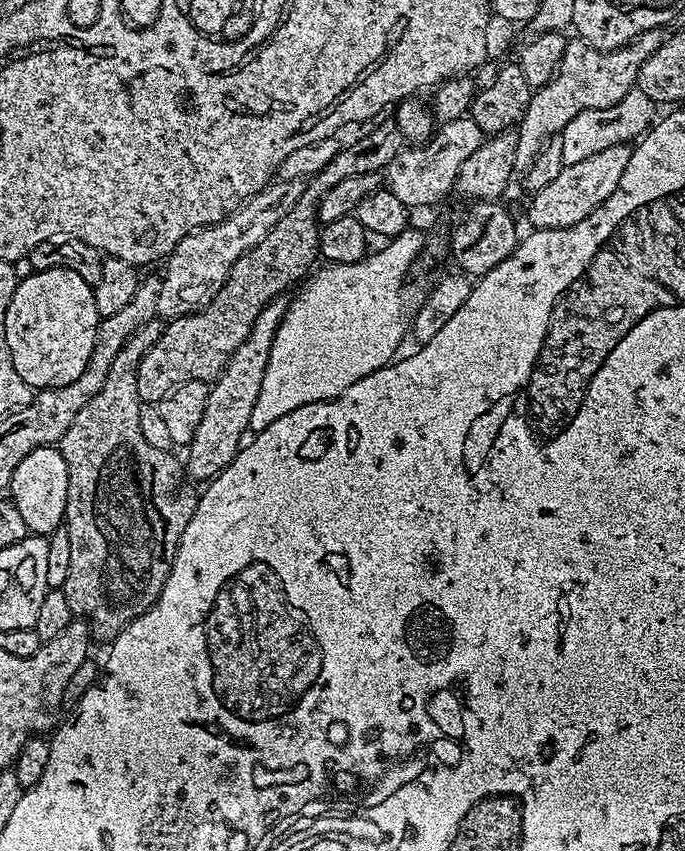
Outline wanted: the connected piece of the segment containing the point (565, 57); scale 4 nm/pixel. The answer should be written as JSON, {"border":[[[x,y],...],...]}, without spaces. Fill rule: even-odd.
{"border":[[[651,28],[637,36],[635,41],[625,47],[603,52],[590,47],[579,38],[569,39],[566,54],[562,54],[562,62],[558,66],[556,76],[546,82],[546,86],[535,89],[530,98],[530,106],[526,106],[526,114],[520,119],[516,132],[516,162],[527,166],[538,155],[549,140],[559,137],[566,122],[582,110],[606,110],[606,106],[614,106],[614,102],[622,102],[626,94],[636,87],[638,70],[642,70],[642,62],[666,42],[669,33],[664,28]]]}

